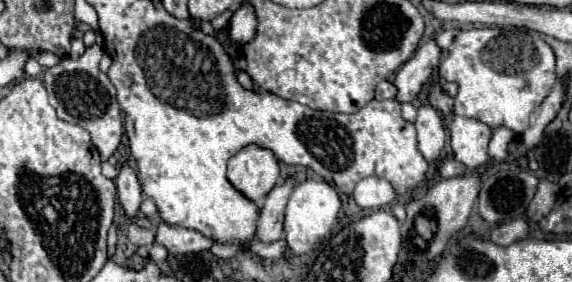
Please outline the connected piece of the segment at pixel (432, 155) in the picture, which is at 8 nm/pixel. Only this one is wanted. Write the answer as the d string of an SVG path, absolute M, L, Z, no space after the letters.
M424 105L418 109L418 117L416 117L416 131L418 131L418 149L424 155L424 159L428 163L436 161L440 157L440 151L446 143L446 129L442 123L440 113L430 107Z

